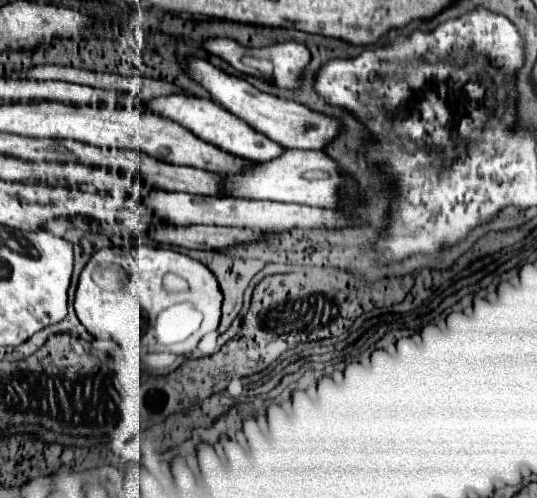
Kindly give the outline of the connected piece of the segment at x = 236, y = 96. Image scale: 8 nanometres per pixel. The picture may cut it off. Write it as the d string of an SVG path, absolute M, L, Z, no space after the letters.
M190 59L190 63L182 65L182 67L194 81L198 81L200 85L204 85L210 91L214 101L218 101L230 113L238 115L250 127L262 131L264 135L268 135L270 139L274 139L276 143L280 143L286 149L324 149L342 131L342 125L340 125L338 119L332 119L332 117L328 117L324 113L310 111L302 103L262 93L256 87L252 87L248 81L244 81L240 77L234 77L234 75L226 75L224 71L210 65L208 61Z

